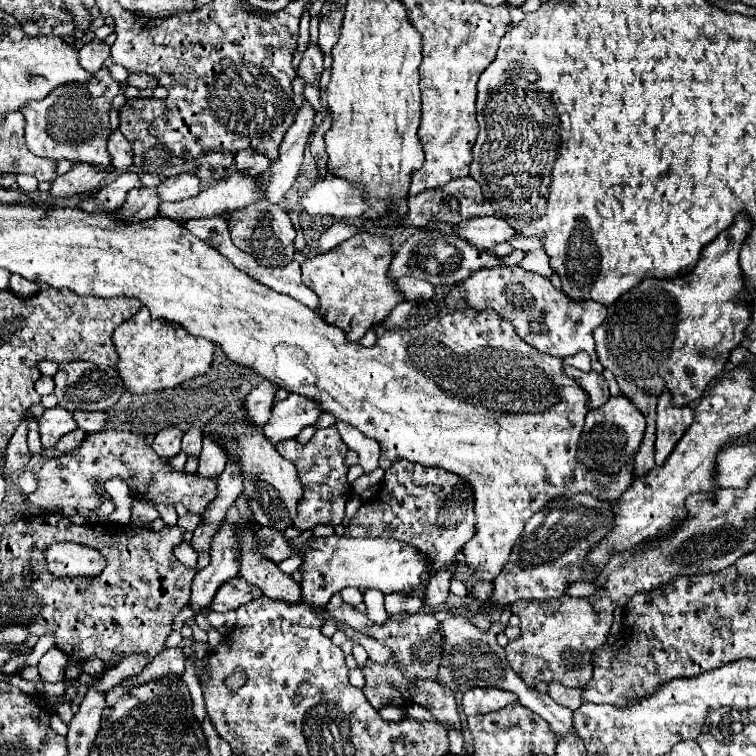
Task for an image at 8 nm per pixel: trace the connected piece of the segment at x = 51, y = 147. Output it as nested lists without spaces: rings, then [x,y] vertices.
[[[108,68],[98,70],[90,82],[80,82],[80,84],[64,84],[62,88],[54,88],[54,92],[50,92],[50,96],[46,96],[44,100],[38,102],[30,102],[26,104],[26,108],[20,108],[22,116],[24,116],[24,138],[26,138],[26,146],[30,148],[32,154],[42,156],[42,158],[50,158],[50,160],[70,160],[74,164],[90,164],[98,170],[110,170],[110,154],[106,148],[108,136],[110,136],[110,108],[112,108],[112,100],[118,96],[120,92],[120,82],[116,82],[110,76]]]

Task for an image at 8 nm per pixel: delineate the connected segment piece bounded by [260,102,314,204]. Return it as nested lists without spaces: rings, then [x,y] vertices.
[[[306,102],[298,110],[294,126],[286,132],[278,148],[278,160],[274,160],[270,168],[260,174],[260,188],[264,190],[268,202],[278,204],[284,198],[284,194],[292,188],[302,164],[308,138],[312,134],[312,124],[314,124],[314,110]]]

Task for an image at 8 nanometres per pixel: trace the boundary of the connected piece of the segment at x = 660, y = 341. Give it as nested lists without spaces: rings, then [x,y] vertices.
[[[744,214],[736,216],[732,228],[720,232],[718,238],[702,250],[698,264],[686,276],[670,280],[646,278],[642,284],[610,304],[606,320],[594,330],[596,354],[600,364],[616,378],[634,382],[646,394],[660,396],[664,390],[668,390],[672,394],[674,406],[688,406],[696,402],[704,394],[708,384],[724,370],[730,352],[740,346],[750,324],[750,310],[744,302],[738,300],[738,296],[744,292],[738,254],[750,232],[750,226],[752,224]]]

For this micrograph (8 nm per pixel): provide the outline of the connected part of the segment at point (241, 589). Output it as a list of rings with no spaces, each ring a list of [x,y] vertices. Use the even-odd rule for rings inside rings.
[[[236,576],[234,580],[226,580],[226,584],[222,584],[222,588],[218,588],[210,608],[214,612],[228,612],[228,610],[236,610],[242,604],[248,604],[250,600],[260,598],[260,596],[262,596],[260,588],[254,588],[254,584]]]

